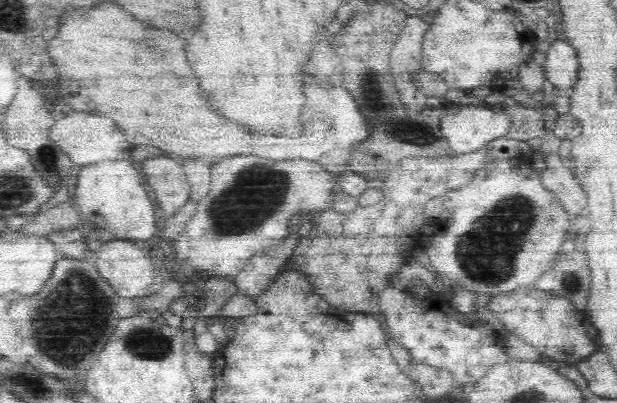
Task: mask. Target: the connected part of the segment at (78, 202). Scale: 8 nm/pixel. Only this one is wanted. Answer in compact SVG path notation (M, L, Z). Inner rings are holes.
M100 161L96 165L84 165L77 177L78 184L74 196L76 199L72 199L72 201L78 211L82 213L82 215L78 214L80 217L84 217L82 219L82 221L86 221L84 224L88 227L88 221L92 223L92 227L88 228L94 229L94 231L88 231L88 234L92 235L92 239L95 239L96 235L100 235L97 238L103 242L112 239L130 240L153 237L156 213L148 193L140 185L140 175L132 163ZM120 199L124 203L124 209L120 209Z

